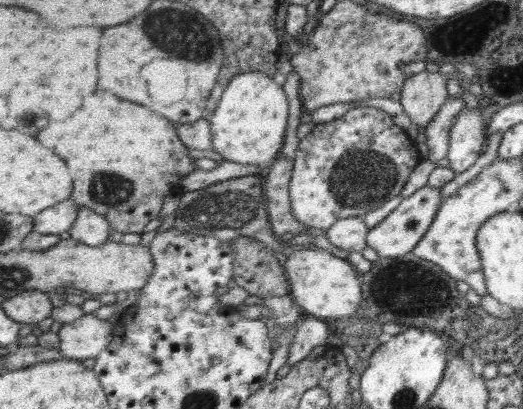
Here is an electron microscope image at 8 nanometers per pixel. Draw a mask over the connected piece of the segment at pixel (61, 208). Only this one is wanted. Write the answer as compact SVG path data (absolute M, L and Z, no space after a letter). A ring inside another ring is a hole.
M61 201L33 217L33 230L40 234L61 235L73 227L77 213L79 208L75 201Z

